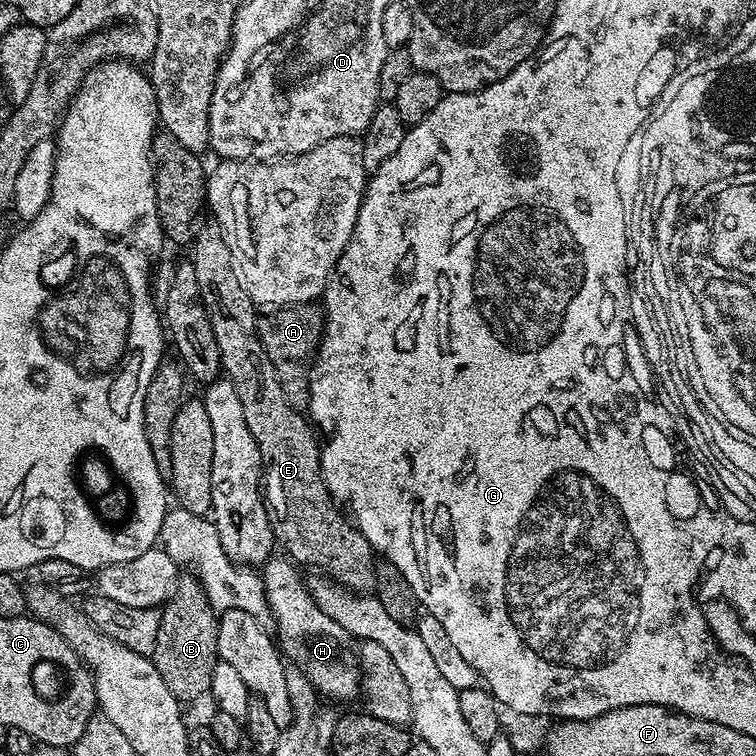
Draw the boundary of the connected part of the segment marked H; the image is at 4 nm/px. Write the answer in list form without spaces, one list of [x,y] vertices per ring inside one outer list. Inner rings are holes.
[[[269,559],[262,568],[262,596],[272,607],[276,619],[274,636],[285,657],[288,656],[304,671],[304,676],[324,696],[332,700],[352,700],[361,695],[360,657],[354,647],[354,637],[334,618],[322,614],[307,585],[296,574],[297,565],[291,559]]]

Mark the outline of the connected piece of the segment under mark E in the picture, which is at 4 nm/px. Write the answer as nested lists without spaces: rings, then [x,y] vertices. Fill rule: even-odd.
[[[209,222],[205,228],[203,225],[197,231],[190,251],[192,251],[190,262],[194,266],[194,278],[198,278],[198,290],[202,294],[204,309],[210,318],[210,327],[214,329],[214,339],[218,342],[223,375],[234,386],[242,402],[246,426],[250,426],[250,434],[254,434],[254,442],[258,442],[258,450],[264,463],[262,473],[264,502],[268,505],[268,517],[275,543],[279,547],[281,544],[289,552],[285,553],[297,565],[305,564],[308,568],[317,568],[320,571],[317,573],[336,581],[350,592],[364,594],[375,589],[377,561],[374,559],[370,542],[366,542],[366,538],[356,528],[355,523],[346,518],[345,513],[337,507],[328,494],[328,487],[324,485],[320,473],[320,444],[317,433],[309,417],[303,411],[293,408],[288,402],[288,394],[284,391],[280,376],[270,362],[256,329],[257,305],[252,303],[244,288],[244,282],[240,279],[239,271],[230,254],[230,246],[220,225],[215,222]]]

